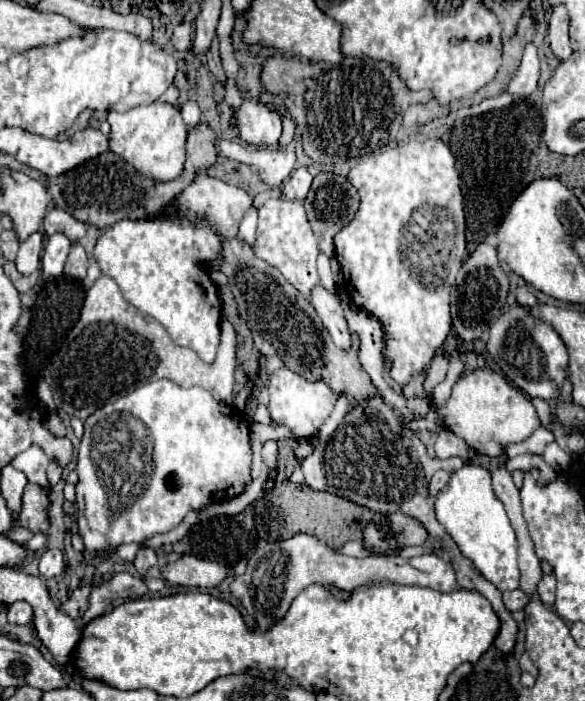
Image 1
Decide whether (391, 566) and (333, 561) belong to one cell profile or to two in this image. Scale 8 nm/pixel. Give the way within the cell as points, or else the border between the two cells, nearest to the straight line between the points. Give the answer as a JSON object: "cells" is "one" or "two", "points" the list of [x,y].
{"cells":"one","points":[[344,576]]}

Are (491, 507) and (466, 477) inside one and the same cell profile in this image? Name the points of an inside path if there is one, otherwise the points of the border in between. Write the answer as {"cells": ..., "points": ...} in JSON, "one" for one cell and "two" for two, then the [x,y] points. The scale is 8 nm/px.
{"cells":"one","points":[[475,495]]}

